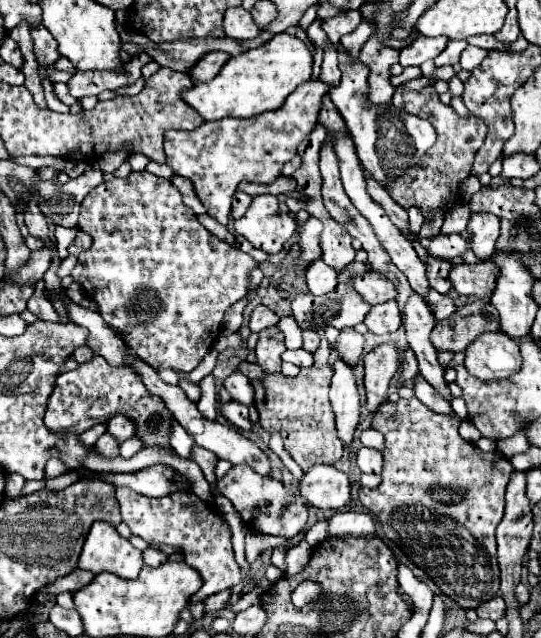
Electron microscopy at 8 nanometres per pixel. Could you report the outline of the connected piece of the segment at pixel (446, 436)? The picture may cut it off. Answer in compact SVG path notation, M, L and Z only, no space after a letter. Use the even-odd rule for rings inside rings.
M400 399L396 403L386 401L380 405L372 419L372 427L384 433L384 467L382 483L378 489L360 489L360 503L378 517L382 531L418 565L422 567L442 589L444 595L454 599L464 609L476 609L490 601L500 591L498 563L496 563L496 527L504 513L504 493L514 471L508 459L498 453L484 453L474 443L468 443L458 433L460 419L446 417L430 411L418 399ZM446 489L456 491L464 499L456 505L444 505L432 499L432 491Z

